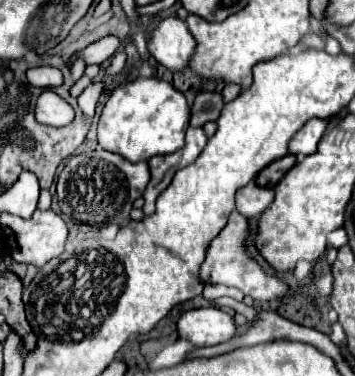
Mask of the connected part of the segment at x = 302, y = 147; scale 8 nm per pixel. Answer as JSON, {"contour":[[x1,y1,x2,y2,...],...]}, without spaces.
{"contour":[[312,119,308,121,308,125,304,125,304,129,300,129,292,141,290,141,290,153,296,155,296,157,304,157,304,155,312,155,316,153,316,145,326,129,326,121,318,121,318,119]]}

